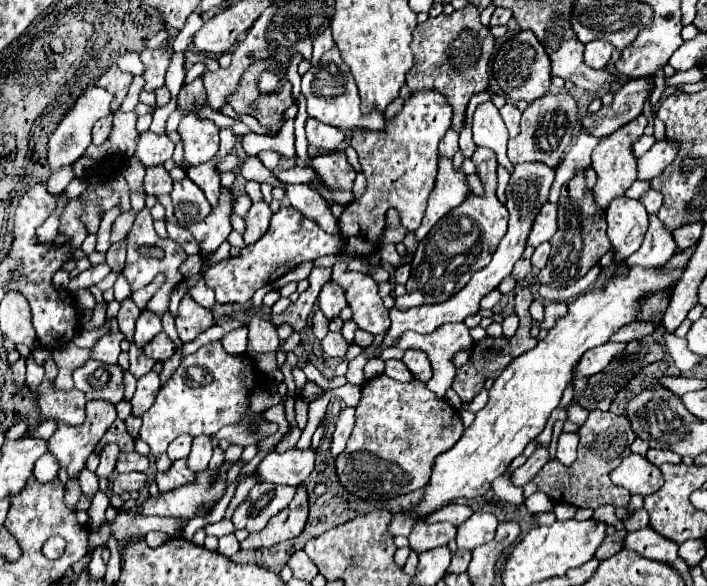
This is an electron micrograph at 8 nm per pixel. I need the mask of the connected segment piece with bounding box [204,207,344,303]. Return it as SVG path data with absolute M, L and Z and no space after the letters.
M284 207L274 213L270 229L260 241L244 247L238 257L228 257L218 265L206 269L204 279L206 285L214 289L218 303L246 303L260 287L280 279L286 271L294 269L302 261L314 261L324 255L338 255L342 251L344 239L340 235L328 235L318 223L306 219L306 215L302 215L294 207Z

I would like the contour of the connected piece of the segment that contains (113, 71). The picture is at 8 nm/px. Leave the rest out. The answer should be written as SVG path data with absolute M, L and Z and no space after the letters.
M112 65L100 79L98 79L98 87L110 91L114 95L114 101L112 101L112 111L116 111L116 107L124 101L126 93L128 93L128 87L132 83L132 75L130 73L122 73L116 65Z

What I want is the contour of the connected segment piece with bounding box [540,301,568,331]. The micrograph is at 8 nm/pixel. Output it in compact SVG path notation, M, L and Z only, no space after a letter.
M556 301L548 303L546 309L544 309L544 321L540 323L540 329L542 331L550 331L556 325L556 321L566 315L566 311L568 311L566 303L556 303Z

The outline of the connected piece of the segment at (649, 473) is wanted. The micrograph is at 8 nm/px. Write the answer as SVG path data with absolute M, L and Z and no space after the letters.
M634 453L622 459L622 463L610 473L610 479L616 485L626 487L630 493L642 497L660 491L664 485L660 469L654 467L646 457Z

